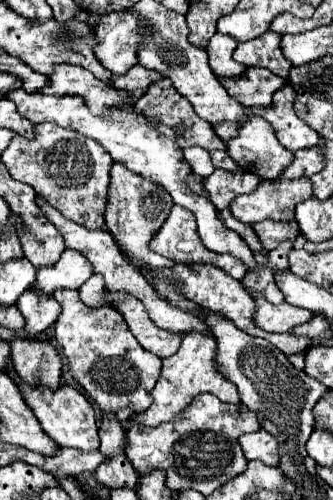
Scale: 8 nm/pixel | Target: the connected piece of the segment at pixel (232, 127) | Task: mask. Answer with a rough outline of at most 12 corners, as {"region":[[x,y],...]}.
{"region":[[218,122],[214,132],[228,142],[238,134],[238,122]]}

